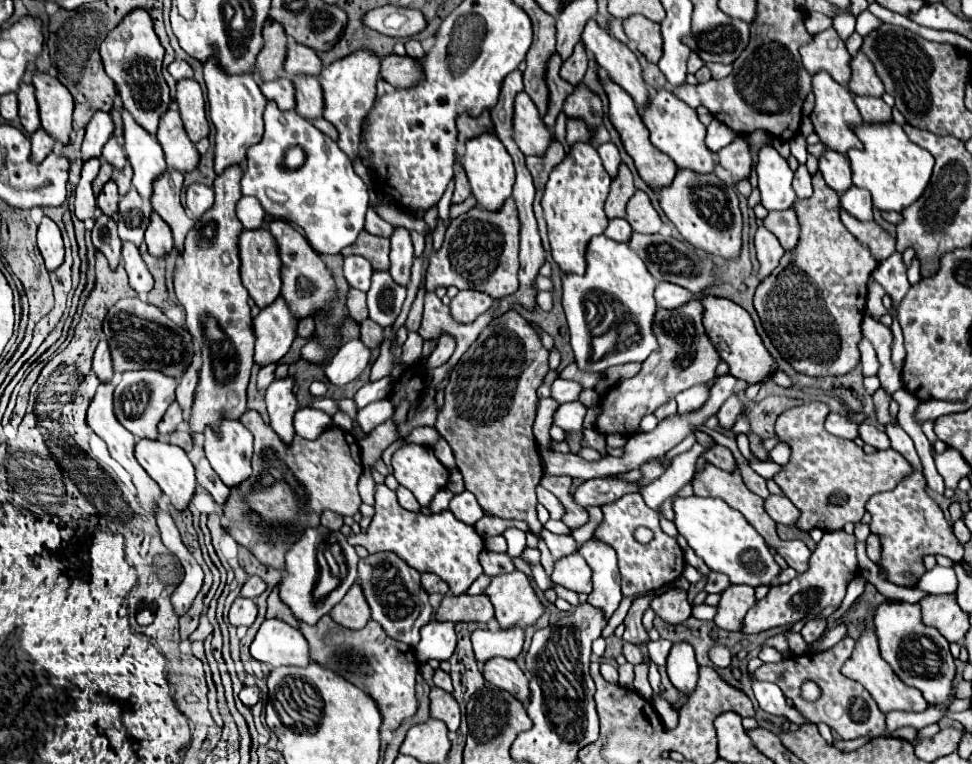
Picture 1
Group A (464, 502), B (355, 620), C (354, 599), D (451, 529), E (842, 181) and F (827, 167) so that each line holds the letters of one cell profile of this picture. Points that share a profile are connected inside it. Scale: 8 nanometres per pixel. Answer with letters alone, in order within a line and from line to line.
A
B C
D
E F

